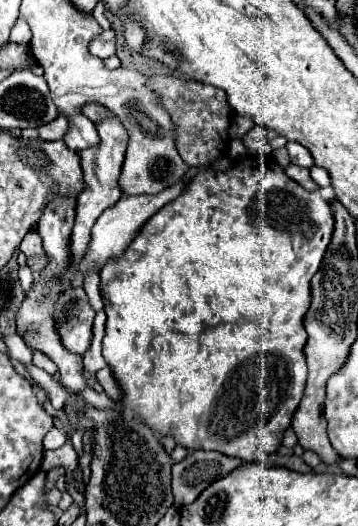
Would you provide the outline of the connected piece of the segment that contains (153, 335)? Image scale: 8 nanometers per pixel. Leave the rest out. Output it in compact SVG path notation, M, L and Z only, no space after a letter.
M235 165L233 169L221 173L203 169L199 171L187 191L175 201L161 207L143 227L141 233L129 243L121 257L113 257L101 269L101 291L107 311L107 325L103 337L103 357L111 367L111 373L123 391L121 403L139 415L157 435L173 437L177 445L185 449L203 449L217 451L227 457L239 457L247 463L271 455L281 447L283 433L291 425L291 417L299 407L307 381L305 365L305 341L307 333L303 327L303 317L311 303L311 277L319 271L325 249L333 235L333 209L331 203L321 199L317 191L305 191L299 183L289 179L281 167L269 171L263 167L243 167Z

